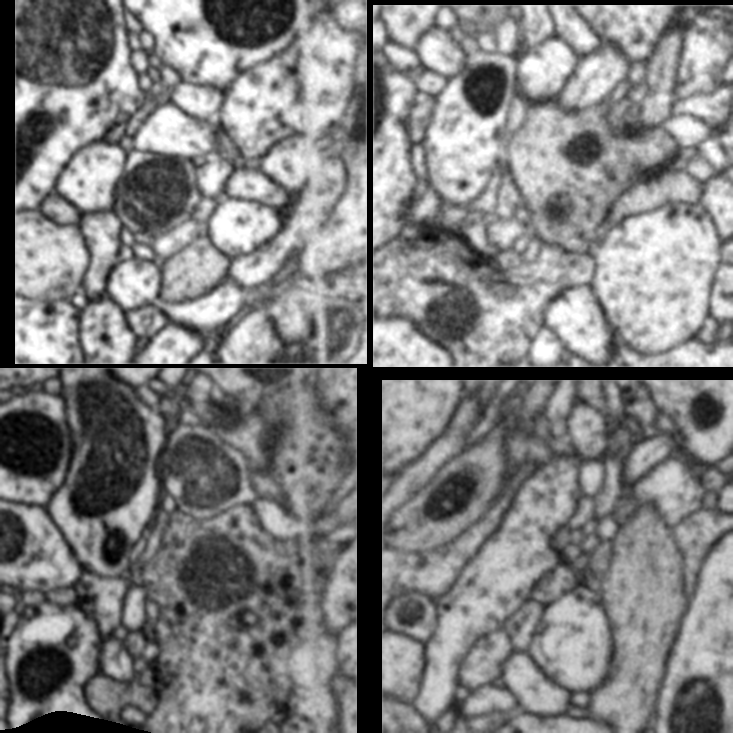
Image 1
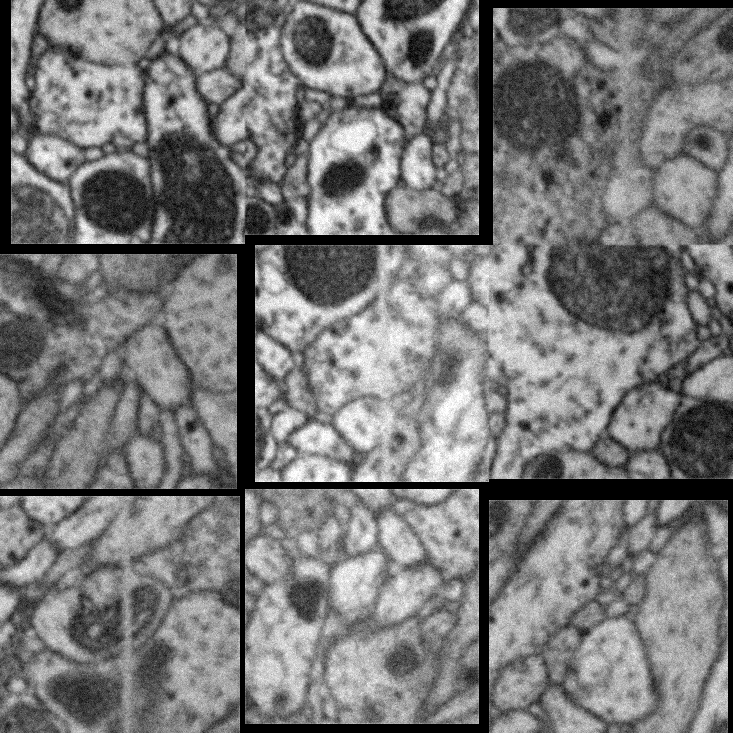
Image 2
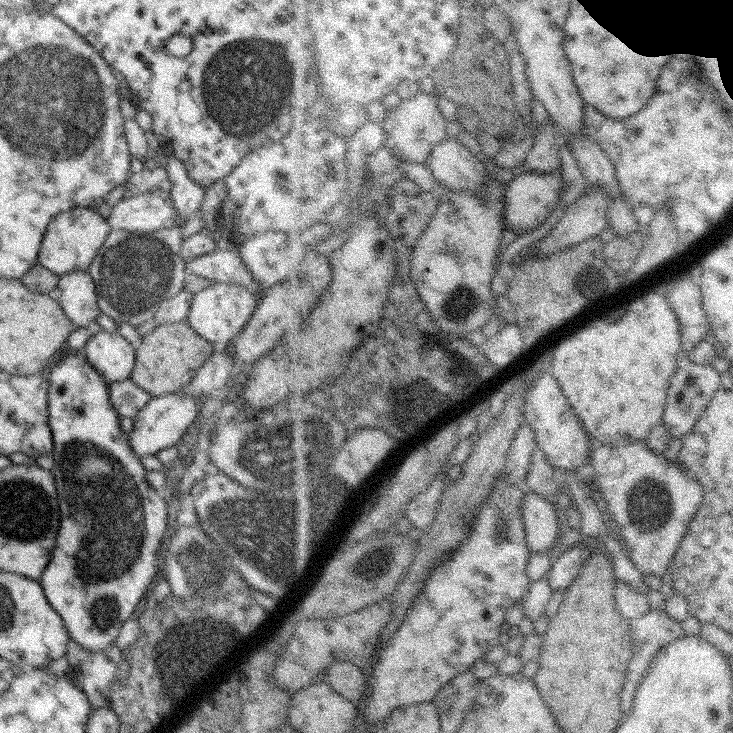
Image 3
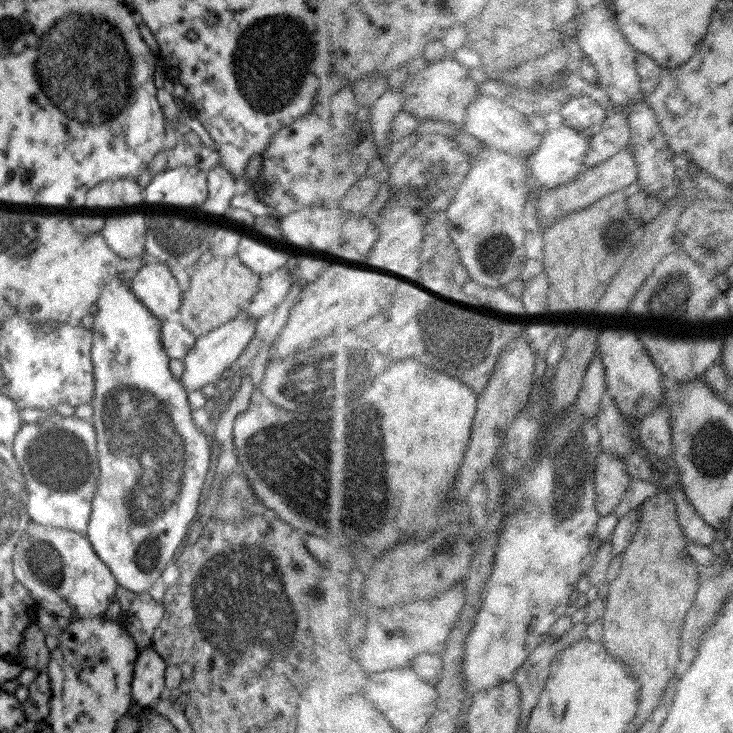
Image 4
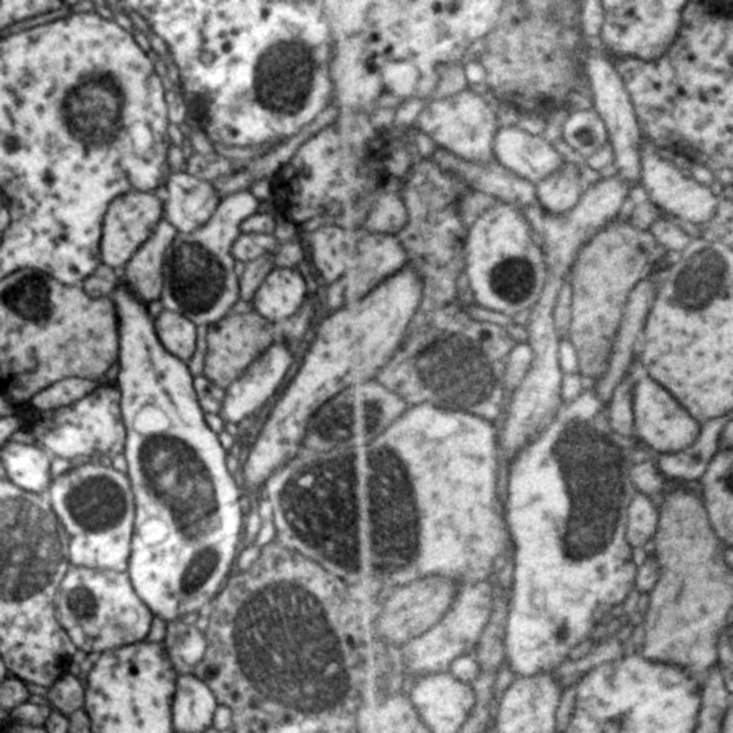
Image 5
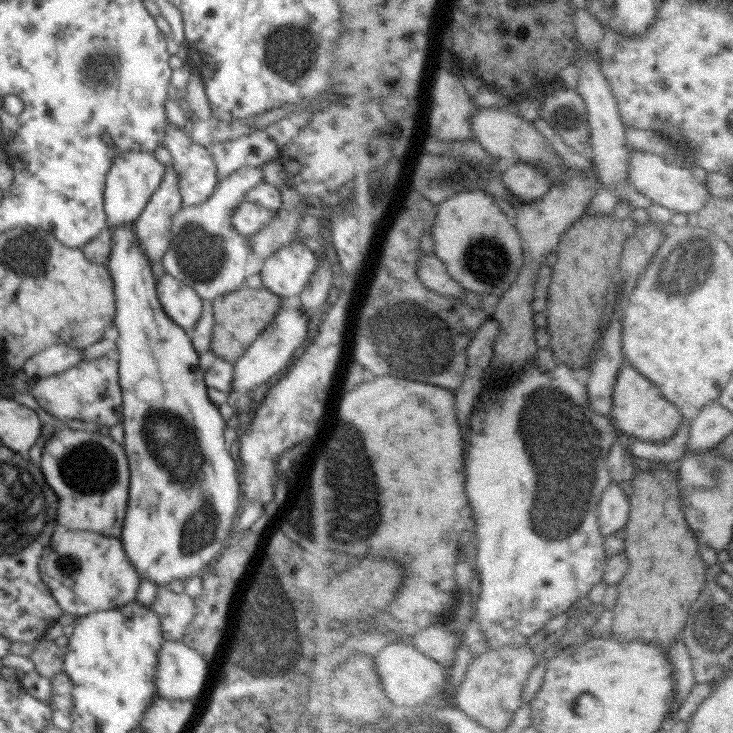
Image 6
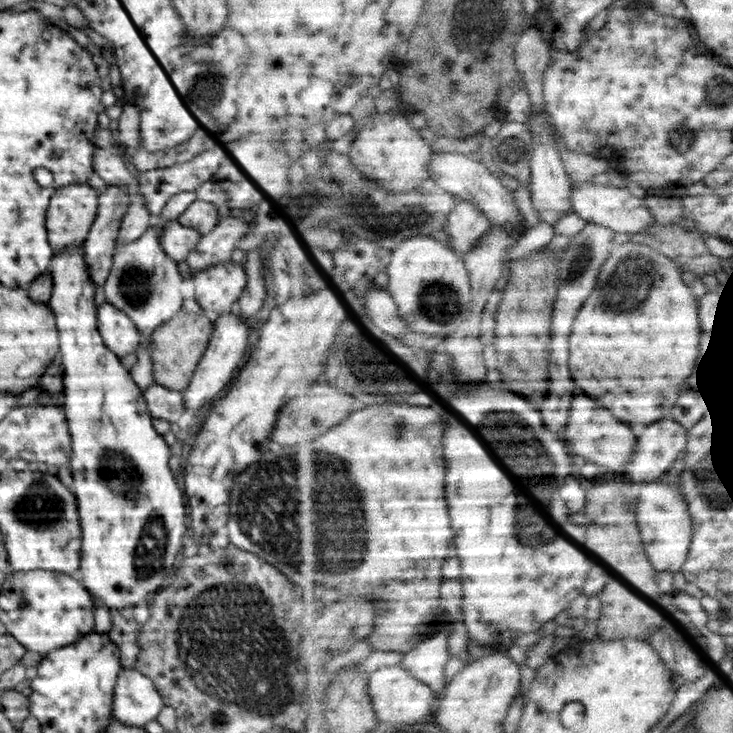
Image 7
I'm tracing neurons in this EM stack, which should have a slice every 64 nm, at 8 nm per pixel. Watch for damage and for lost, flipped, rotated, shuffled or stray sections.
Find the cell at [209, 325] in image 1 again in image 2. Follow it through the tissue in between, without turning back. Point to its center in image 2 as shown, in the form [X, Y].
[31, 570]

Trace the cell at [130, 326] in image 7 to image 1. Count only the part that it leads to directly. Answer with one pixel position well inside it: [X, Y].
[134, 284]

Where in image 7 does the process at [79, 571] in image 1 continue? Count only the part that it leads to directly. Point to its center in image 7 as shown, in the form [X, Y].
[44, 611]

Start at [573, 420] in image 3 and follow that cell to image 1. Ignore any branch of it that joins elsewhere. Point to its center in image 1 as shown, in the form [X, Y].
[578, 316]

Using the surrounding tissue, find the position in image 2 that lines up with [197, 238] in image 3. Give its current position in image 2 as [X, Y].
[288, 409]

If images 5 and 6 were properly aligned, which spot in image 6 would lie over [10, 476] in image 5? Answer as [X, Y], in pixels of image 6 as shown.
[0, 436]

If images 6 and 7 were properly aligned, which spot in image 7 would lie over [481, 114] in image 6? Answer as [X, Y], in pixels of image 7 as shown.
[431, 152]

